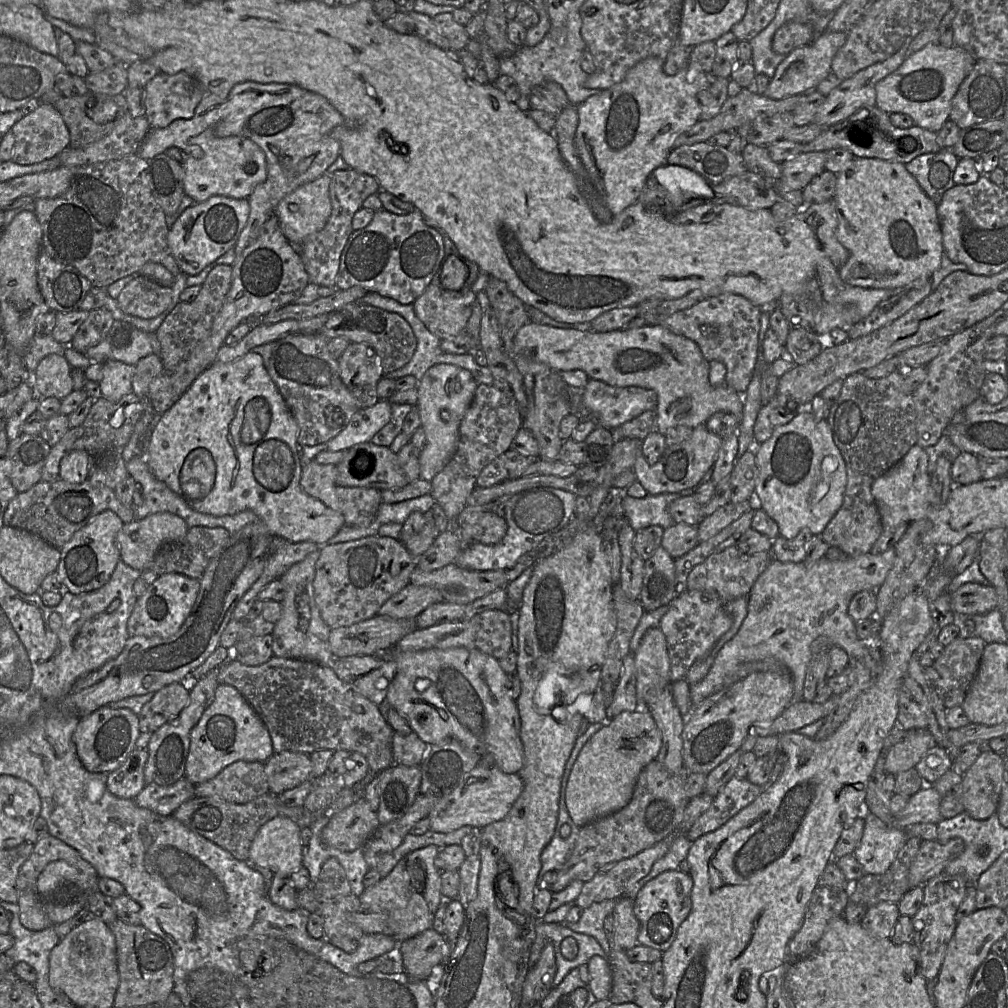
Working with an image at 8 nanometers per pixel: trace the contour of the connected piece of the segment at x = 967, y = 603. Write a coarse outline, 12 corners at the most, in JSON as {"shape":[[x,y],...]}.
{"shape":[[964,583],[951,594],[959,615],[998,608],[990,584]]}

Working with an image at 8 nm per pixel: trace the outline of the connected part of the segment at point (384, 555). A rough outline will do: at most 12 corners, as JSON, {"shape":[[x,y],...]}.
{"shape":[[390,537],[323,545],[315,604],[331,629],[372,618],[417,559]]}

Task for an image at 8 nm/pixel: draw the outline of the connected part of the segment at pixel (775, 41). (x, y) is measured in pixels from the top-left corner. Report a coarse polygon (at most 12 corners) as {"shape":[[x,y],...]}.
{"shape":[[788,21],[777,29],[772,49],[787,55],[814,38],[811,25]]}

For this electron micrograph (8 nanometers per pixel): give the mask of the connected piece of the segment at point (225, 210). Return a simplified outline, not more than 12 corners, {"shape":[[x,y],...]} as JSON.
{"shape":[[211,196],[186,208],[167,243],[199,274],[234,248],[247,199]]}

